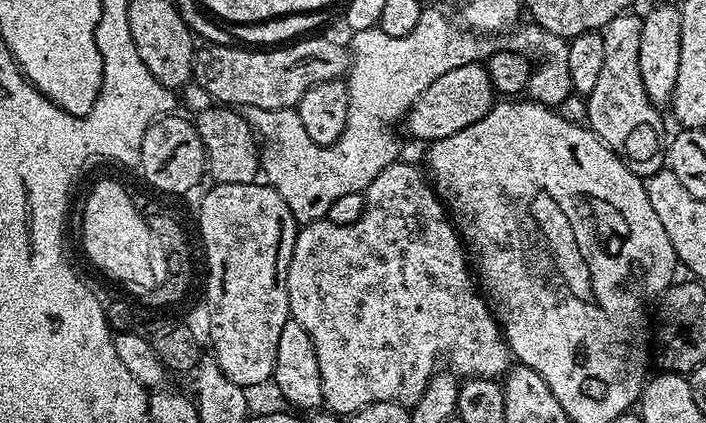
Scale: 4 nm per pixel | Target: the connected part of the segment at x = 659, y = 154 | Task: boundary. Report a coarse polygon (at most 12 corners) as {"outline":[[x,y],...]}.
{"outline":[[642,19],[602,29],[587,127],[634,175],[666,164],[661,109],[638,70]]}

